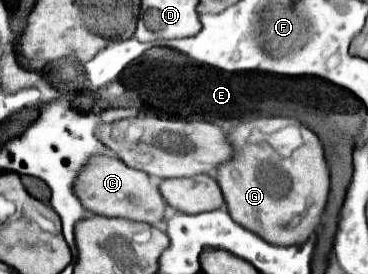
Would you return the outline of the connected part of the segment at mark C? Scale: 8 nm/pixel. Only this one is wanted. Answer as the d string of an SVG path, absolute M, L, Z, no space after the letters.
M92 156L92 160L88 162L88 168L84 168L84 172L80 172L80 180L76 180L76 194L80 194L82 204L94 214L128 218L128 220L146 222L152 226L154 224L160 226L164 222L164 212L168 208L168 204L160 196L158 184L154 190L154 182L146 172L128 168L116 156Z

